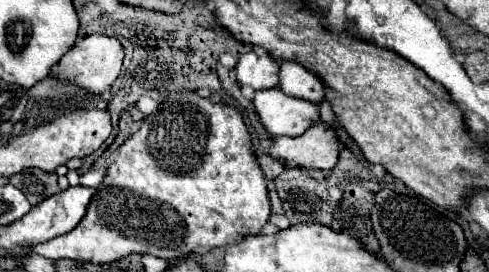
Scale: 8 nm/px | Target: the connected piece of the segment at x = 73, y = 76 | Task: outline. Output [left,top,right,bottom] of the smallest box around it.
[57,33,125,95]

